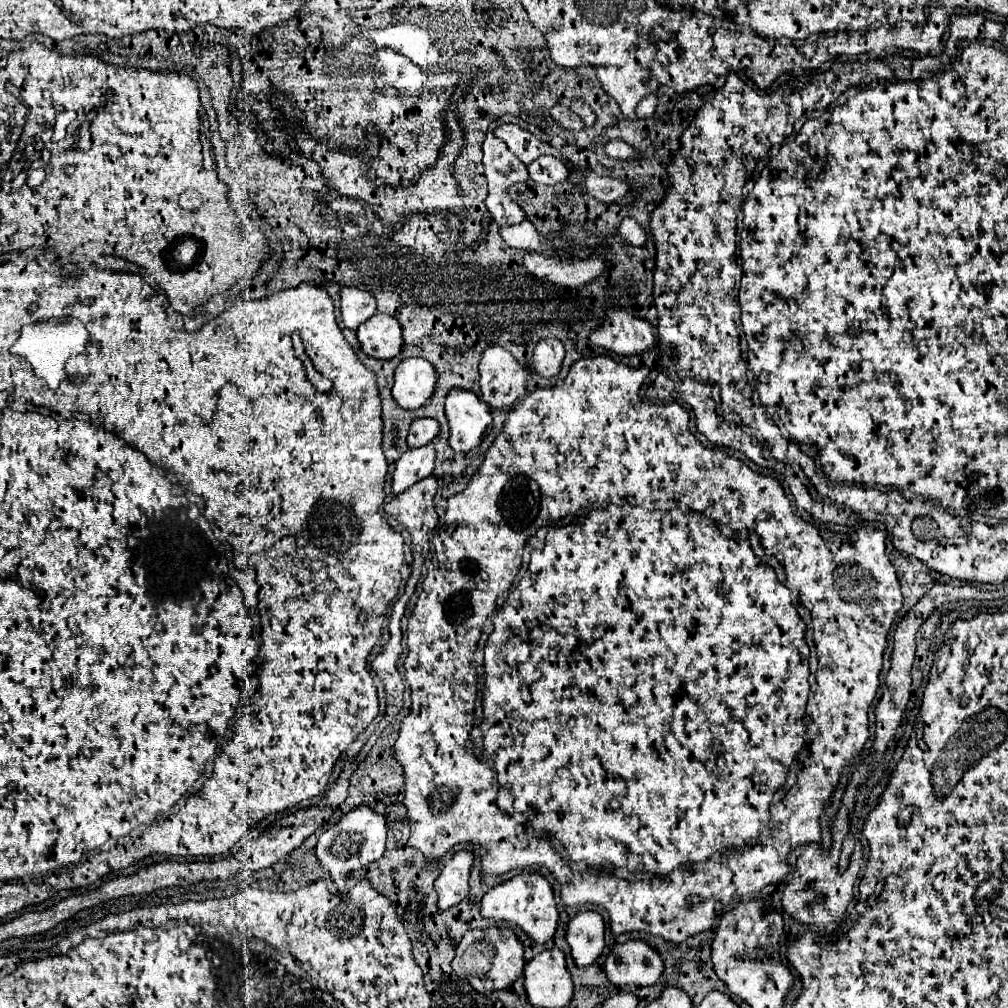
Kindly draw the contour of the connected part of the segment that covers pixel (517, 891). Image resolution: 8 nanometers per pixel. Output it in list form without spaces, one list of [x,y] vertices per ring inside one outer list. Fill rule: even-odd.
[[[518,874],[512,880],[498,884],[482,896],[482,918],[494,922],[512,922],[536,944],[548,942],[556,932],[558,910],[550,884],[540,874]]]

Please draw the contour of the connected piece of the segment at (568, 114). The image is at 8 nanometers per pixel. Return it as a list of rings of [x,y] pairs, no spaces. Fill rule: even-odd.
[[[556,104],[556,106],[550,110],[550,114],[552,114],[554,122],[556,122],[558,126],[566,128],[566,130],[582,130],[582,128],[584,128],[580,116],[576,116],[572,110],[568,110],[568,108],[562,106],[562,104]]]

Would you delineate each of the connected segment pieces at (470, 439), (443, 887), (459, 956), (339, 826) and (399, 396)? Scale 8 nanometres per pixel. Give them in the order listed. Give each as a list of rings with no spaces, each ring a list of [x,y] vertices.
[[[452,390],[446,396],[446,420],[450,426],[450,448],[468,452],[476,448],[492,426],[490,408],[470,390]]]
[[[456,852],[454,858],[446,862],[440,876],[434,882],[434,888],[438,892],[438,910],[446,910],[450,906],[456,906],[466,894],[468,894],[468,878],[472,868],[472,852]]]
[[[486,928],[470,930],[464,934],[462,942],[456,946],[456,956],[452,960],[452,972],[466,980],[478,994],[496,992],[508,988],[524,968],[524,948],[510,928]]]
[[[358,806],[344,814],[334,826],[330,826],[316,844],[316,856],[320,860],[320,866],[328,870],[330,878],[334,880],[336,888],[342,890],[348,876],[354,870],[364,868],[370,862],[376,862],[384,854],[384,842],[386,842],[386,818],[382,814],[376,814],[368,806]]]
[[[406,358],[394,374],[392,398],[406,410],[420,408],[434,392],[436,370],[424,358]]]

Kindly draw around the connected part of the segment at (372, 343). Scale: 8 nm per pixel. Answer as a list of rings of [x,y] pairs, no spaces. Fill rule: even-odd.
[[[380,312],[360,324],[356,334],[362,352],[378,360],[390,360],[402,348],[402,330],[398,320]]]

